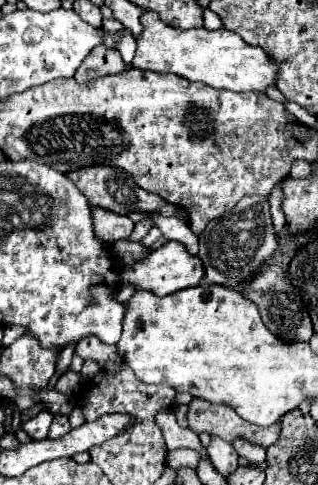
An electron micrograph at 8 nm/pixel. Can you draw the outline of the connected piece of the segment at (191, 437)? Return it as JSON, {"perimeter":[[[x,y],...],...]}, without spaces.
{"perimeter":[[[166,410],[164,414],[162,412],[158,414],[158,426],[162,428],[162,434],[164,434],[164,440],[166,440],[166,448],[168,450],[192,448],[192,450],[200,452],[210,460],[206,448],[202,446],[202,442],[198,438],[198,434],[194,434],[190,428],[180,428],[172,410]]]}

